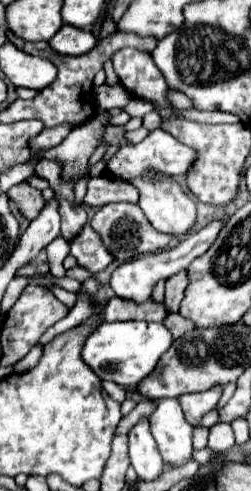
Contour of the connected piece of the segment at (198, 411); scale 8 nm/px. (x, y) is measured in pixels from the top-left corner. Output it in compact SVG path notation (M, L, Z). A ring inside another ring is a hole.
M216 386L216 388L210 388L208 392L196 392L196 394L184 394L180 396L180 404L182 404L182 410L184 410L184 416L186 420L192 424L192 426L198 426L202 416L206 412L212 412L218 408L218 400L222 396L222 386Z

